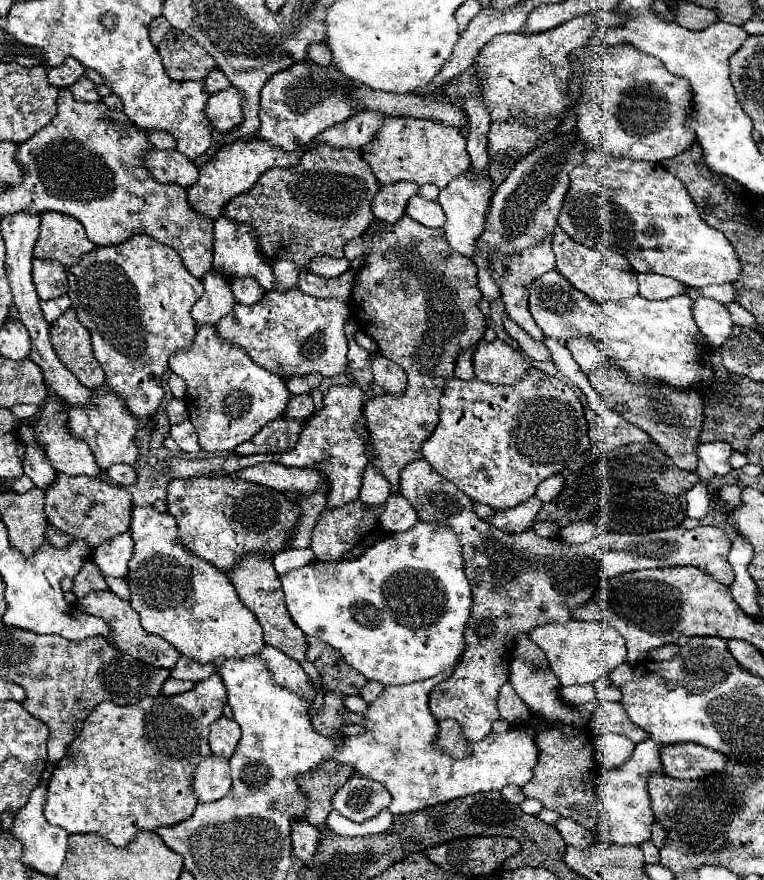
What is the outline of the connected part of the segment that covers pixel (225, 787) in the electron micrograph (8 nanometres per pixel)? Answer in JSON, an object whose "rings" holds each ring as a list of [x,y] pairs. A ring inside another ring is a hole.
{"rings":[[[217,754],[207,756],[193,774],[191,790],[199,802],[215,802],[221,800],[231,788],[229,760]]]}

